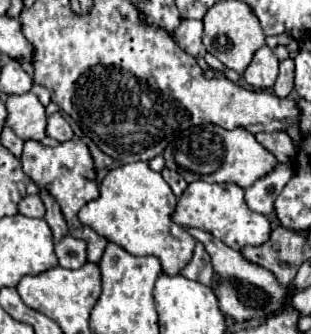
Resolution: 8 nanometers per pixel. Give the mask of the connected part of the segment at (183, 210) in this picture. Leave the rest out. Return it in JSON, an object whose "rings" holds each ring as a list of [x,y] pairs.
{"rings":[[[205,181],[191,183],[183,191],[183,195],[177,203],[173,221],[183,227],[199,227],[203,231],[209,231],[235,251],[245,245],[263,245],[269,241],[269,235],[271,235],[269,219],[247,207],[243,189],[235,183],[221,183],[221,185],[217,185],[217,183],[211,185]]]}

